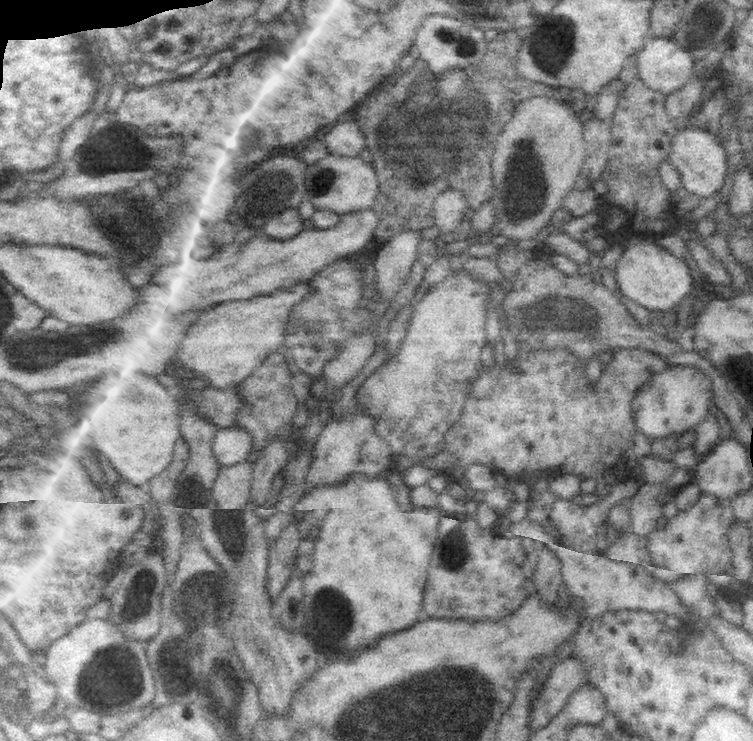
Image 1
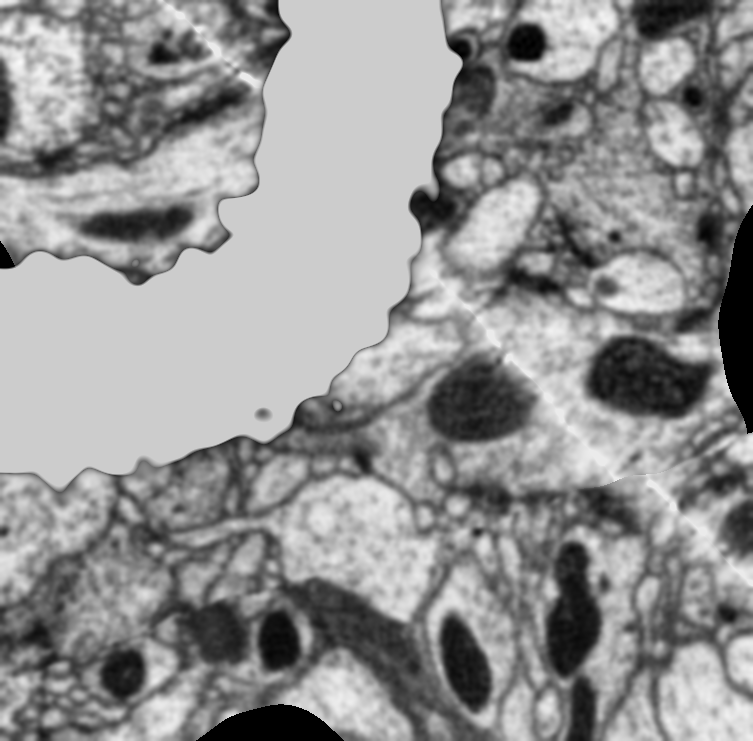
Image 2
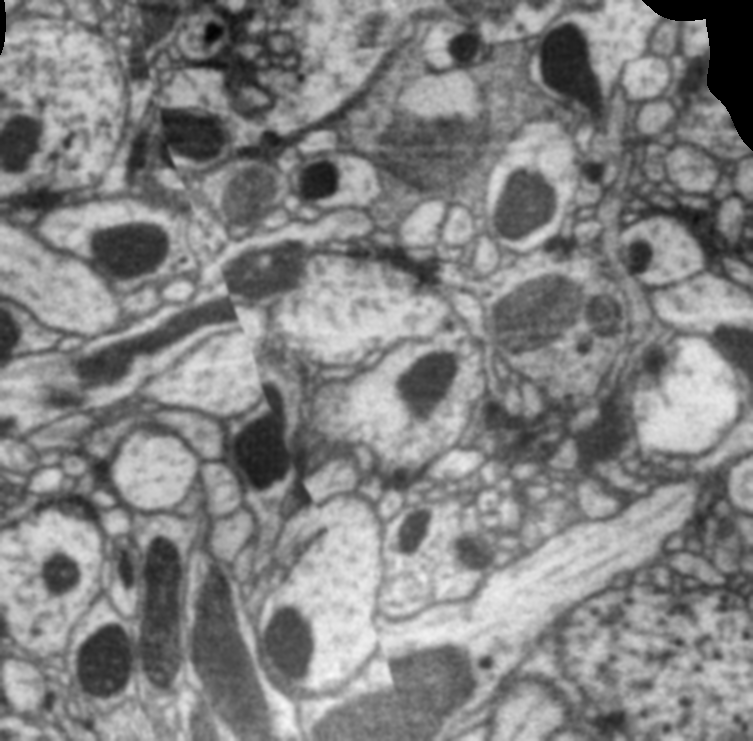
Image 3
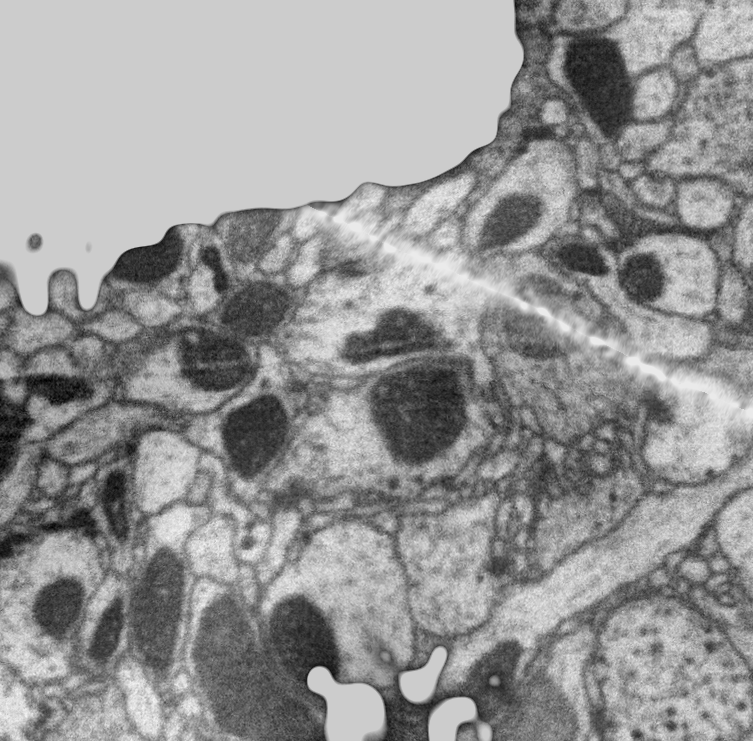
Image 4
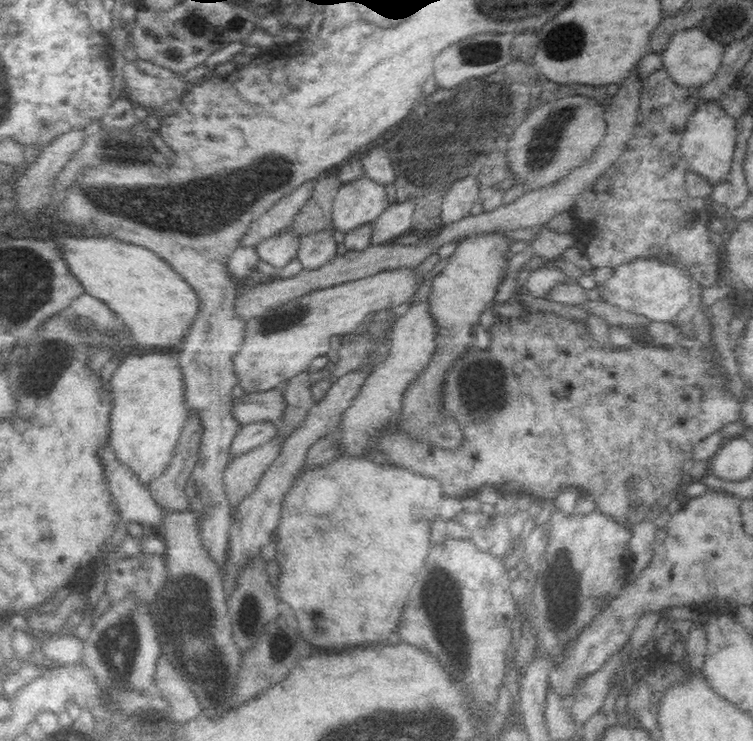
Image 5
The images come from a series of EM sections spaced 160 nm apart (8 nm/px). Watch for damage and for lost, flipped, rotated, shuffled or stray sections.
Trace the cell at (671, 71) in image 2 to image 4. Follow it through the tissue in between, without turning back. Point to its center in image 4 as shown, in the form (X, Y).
(654, 92)

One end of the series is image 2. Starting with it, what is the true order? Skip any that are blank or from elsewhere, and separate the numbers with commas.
2, 5, 1, 3, 4

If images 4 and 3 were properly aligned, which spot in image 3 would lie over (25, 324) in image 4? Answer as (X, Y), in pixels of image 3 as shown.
(5, 336)

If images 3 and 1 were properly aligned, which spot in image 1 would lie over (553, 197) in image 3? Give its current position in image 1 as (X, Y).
(548, 199)

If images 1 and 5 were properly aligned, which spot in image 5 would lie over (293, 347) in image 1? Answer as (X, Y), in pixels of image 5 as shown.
(310, 357)

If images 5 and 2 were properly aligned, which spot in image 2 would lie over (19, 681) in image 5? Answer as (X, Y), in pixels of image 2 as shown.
(15, 691)

